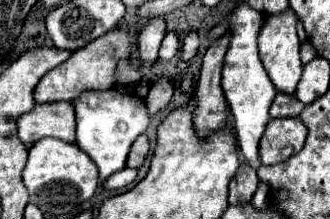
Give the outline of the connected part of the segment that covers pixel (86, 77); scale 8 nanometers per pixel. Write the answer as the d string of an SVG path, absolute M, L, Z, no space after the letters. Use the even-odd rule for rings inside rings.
M137 20L137 22L129 22L125 28L115 28L109 34L93 40L91 44L83 46L81 50L75 50L61 66L53 68L51 72L47 72L37 88L35 88L35 102L37 104L47 104L47 102L59 102L59 100L77 100L83 92L87 90L111 90L117 80L115 80L115 70L117 64L121 60L127 60L133 56L133 52L137 50L137 36L143 30L143 26L149 20Z

